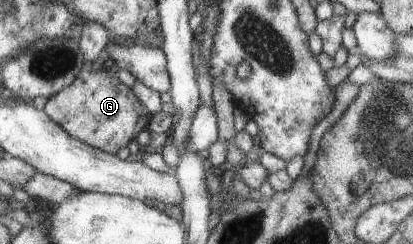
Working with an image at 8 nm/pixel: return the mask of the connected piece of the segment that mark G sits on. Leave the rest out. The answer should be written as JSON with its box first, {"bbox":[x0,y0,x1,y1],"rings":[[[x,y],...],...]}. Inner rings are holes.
{"bbox":[44,62,152,155],"rings":[[[86,62],[82,73],[70,86],[47,100],[44,112],[71,138],[116,155],[119,148],[127,147],[139,132],[148,128],[152,114],[139,102],[134,90],[125,86],[117,76],[111,76],[103,69],[92,70],[92,67],[93,63]]]}

